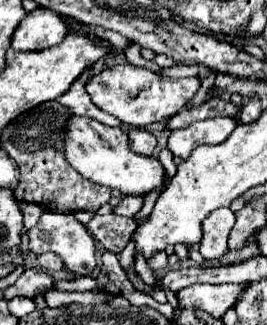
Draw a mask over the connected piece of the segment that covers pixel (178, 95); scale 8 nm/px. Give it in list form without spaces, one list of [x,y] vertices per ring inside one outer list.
[[[117,64],[111,68],[103,68],[99,74],[93,74],[89,78],[89,84],[85,84],[95,106],[99,106],[107,114],[113,114],[121,122],[139,128],[177,114],[197,94],[199,86],[201,86],[199,78],[179,78],[179,80],[161,78],[151,70],[137,68],[131,64]]]

